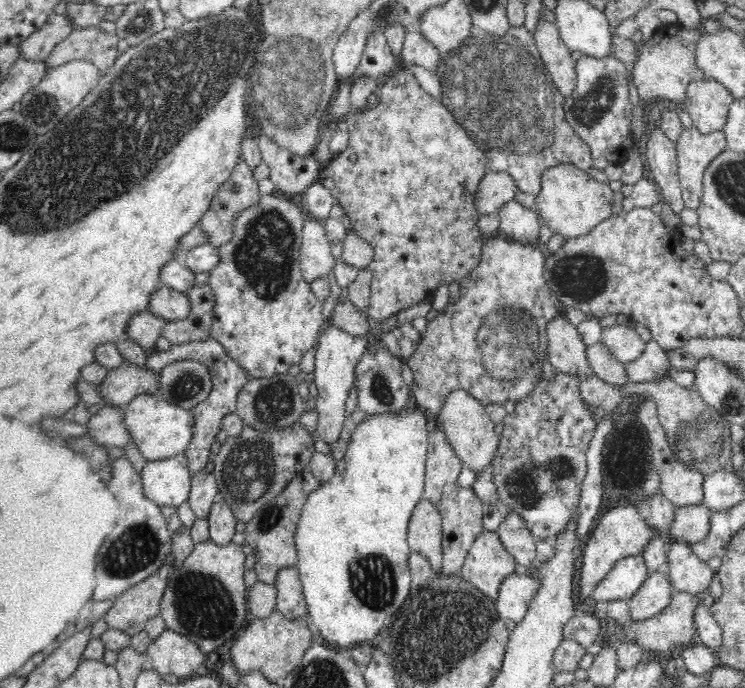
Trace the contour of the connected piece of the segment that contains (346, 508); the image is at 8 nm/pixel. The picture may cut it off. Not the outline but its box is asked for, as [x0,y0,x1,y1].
[295,410,434,650]

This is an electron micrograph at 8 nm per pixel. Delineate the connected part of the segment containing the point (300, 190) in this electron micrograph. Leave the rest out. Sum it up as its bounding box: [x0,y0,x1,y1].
[253,123,320,200]

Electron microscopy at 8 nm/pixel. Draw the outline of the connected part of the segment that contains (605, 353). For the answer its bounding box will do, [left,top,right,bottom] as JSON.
[587,343,630,389]

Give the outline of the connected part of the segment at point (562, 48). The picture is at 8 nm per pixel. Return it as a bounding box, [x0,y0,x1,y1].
[534,17,577,97]

